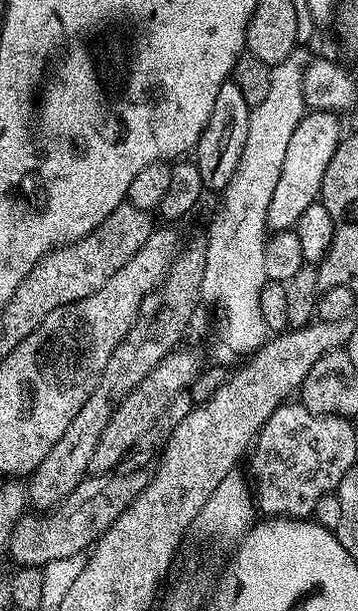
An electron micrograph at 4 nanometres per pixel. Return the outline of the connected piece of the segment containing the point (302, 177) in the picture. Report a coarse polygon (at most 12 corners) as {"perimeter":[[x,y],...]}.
{"perimeter":[[313,110],[292,129],[270,204],[310,208],[342,137]]}

